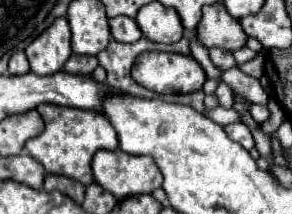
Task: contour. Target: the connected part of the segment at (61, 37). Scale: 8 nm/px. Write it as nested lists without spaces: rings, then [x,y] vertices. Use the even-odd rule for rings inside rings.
[[[58,18],[44,34],[40,34],[26,48],[30,68],[34,74],[40,76],[56,74],[70,54],[70,28],[66,18]]]

